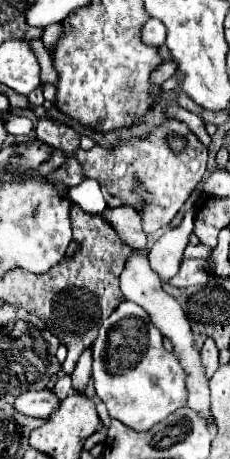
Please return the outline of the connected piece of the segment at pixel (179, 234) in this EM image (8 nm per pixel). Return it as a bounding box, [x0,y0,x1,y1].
[149,211,195,281]

